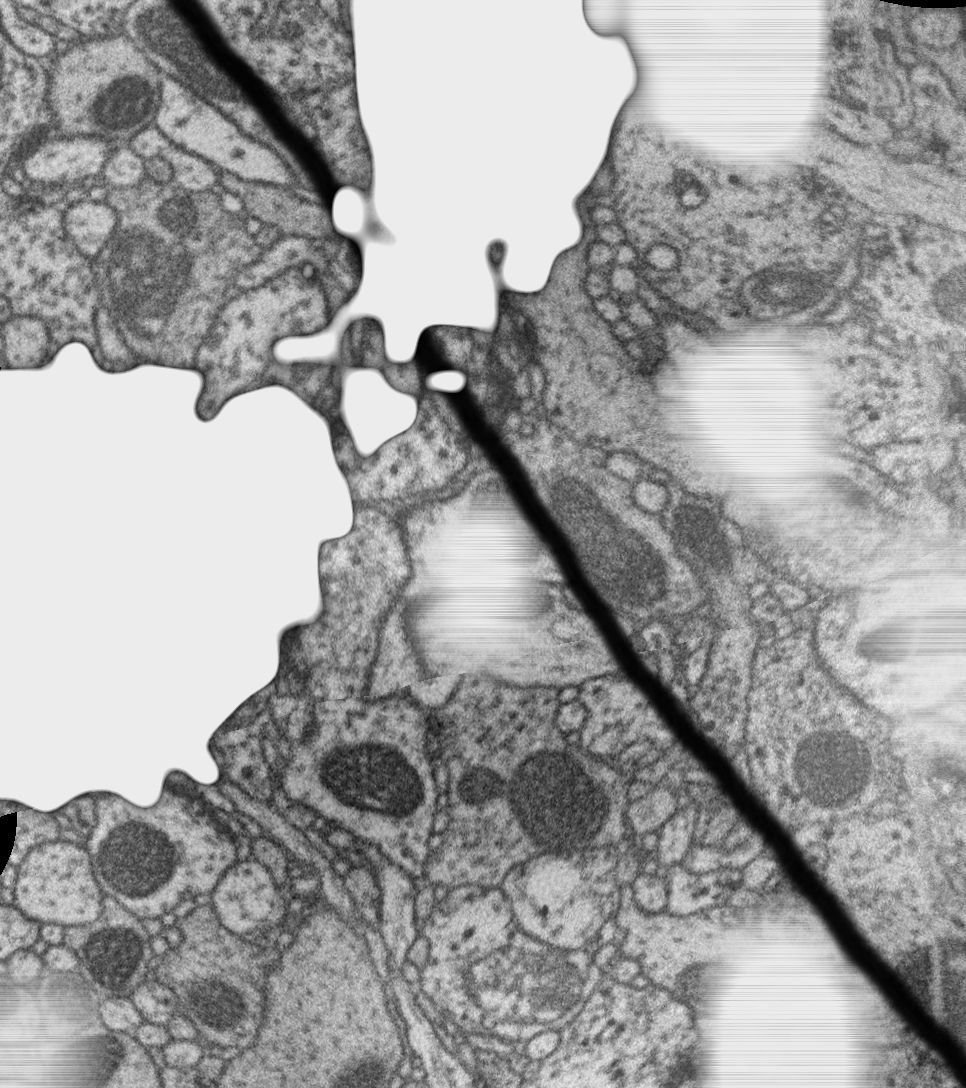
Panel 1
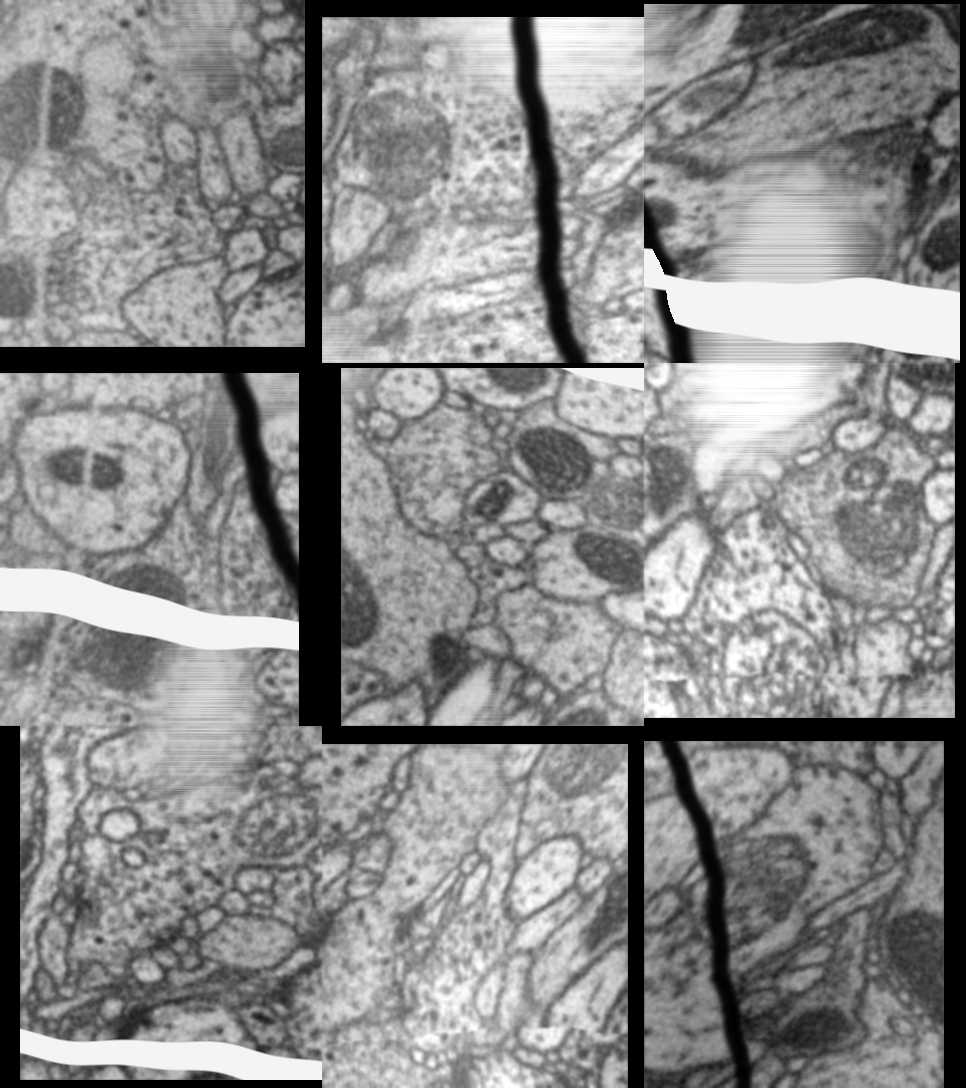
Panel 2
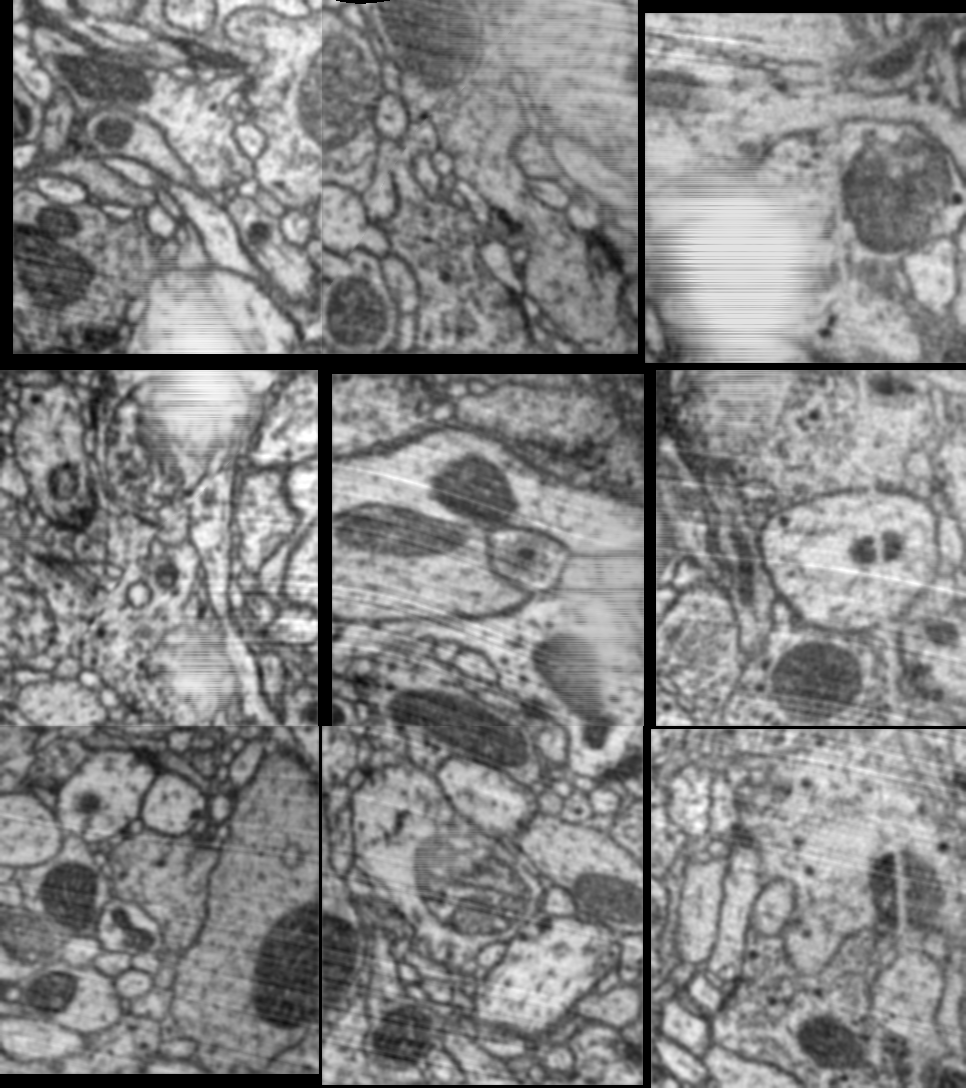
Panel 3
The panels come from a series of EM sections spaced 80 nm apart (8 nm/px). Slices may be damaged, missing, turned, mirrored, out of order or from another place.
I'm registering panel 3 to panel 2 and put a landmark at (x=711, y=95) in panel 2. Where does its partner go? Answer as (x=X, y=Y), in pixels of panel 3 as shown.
(x=524, y=552)

